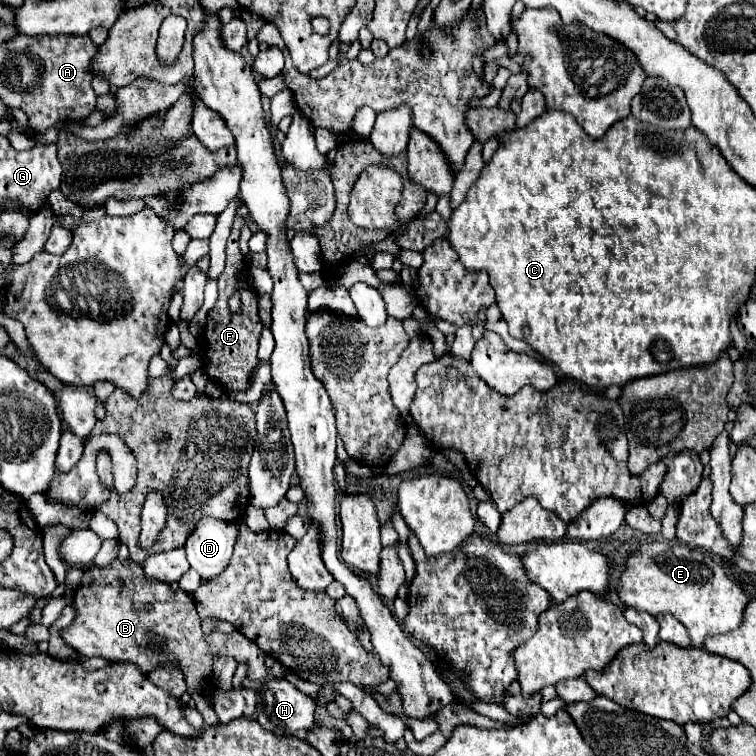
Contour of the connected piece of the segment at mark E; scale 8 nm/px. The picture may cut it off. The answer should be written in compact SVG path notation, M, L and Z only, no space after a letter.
M653 540L637 544L635 552L625 558L625 564L627 568L621 572L617 584L619 600L625 606L647 610L651 616L675 616L687 628L695 648L701 648L707 636L731 632L741 624L741 614L749 598L711 554L697 548L691 550L685 544Z

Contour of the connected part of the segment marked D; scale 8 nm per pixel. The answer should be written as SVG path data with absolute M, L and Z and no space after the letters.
M211 516L201 518L185 542L191 568L195 568L203 580L221 574L231 560L237 534L239 526L235 522L215 520Z

